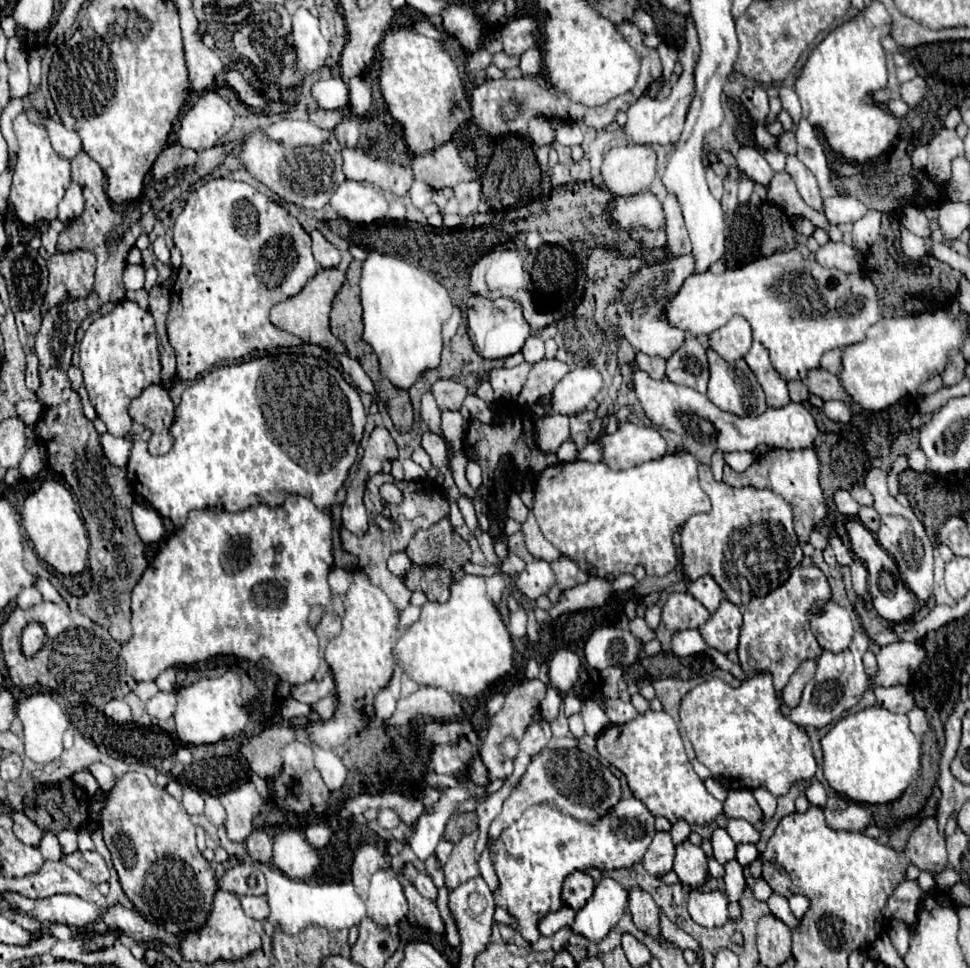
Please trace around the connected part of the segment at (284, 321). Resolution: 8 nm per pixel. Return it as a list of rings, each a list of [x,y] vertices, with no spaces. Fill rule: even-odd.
[[[321,268],[313,280],[309,280],[309,284],[293,298],[285,300],[285,302],[279,302],[277,306],[271,308],[271,322],[293,334],[293,336],[299,336],[303,342],[307,344],[317,344],[329,352],[335,352],[335,354],[345,354],[345,346],[341,344],[339,338],[333,338],[331,334],[331,328],[329,328],[329,312],[331,312],[331,302],[335,298],[335,294],[341,290],[345,282],[345,272],[337,270],[337,268],[331,268],[331,270],[325,270]]]

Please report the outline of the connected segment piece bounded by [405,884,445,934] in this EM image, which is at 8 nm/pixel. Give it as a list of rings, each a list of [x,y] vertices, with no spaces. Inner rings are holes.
[[[405,884],[405,898],[407,898],[409,906],[407,916],[409,923],[415,926],[425,926],[425,928],[429,928],[429,930],[433,930],[437,934],[445,932],[441,914],[439,914],[439,910],[437,910],[433,900],[423,898],[417,892],[417,888],[413,888],[413,884]]]

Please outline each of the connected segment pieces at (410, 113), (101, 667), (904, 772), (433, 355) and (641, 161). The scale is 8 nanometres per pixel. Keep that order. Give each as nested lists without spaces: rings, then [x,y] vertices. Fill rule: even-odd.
[[[389,30],[383,44],[381,44],[381,92],[389,106],[389,112],[395,120],[401,122],[405,142],[411,154],[417,156],[417,152],[429,152],[429,148],[437,148],[437,144],[447,142],[453,132],[471,120],[471,106],[469,98],[463,90],[459,72],[455,64],[451,62],[449,54],[439,46],[433,38],[395,38],[395,30]]]
[[[41,602],[27,610],[15,608],[7,622],[1,626],[1,648],[15,686],[25,688],[33,684],[47,686],[71,704],[89,704],[97,710],[113,698],[125,698],[135,690],[137,682],[125,674],[125,662],[121,660],[121,646],[109,636],[109,632],[79,612],[53,602]],[[29,622],[41,622],[47,630],[47,644],[31,658],[21,652],[21,630]]]
[[[871,706],[841,718],[823,738],[823,774],[829,786],[859,804],[897,800],[921,768],[921,742],[909,730],[905,714]]]
[[[371,252],[363,262],[361,304],[365,322],[363,340],[379,356],[381,370],[395,388],[409,390],[423,372],[439,368],[443,348],[441,328],[451,316],[453,302],[435,278],[401,258]]]
[[[615,146],[603,156],[601,178],[609,192],[631,196],[649,188],[657,156],[651,146]]]

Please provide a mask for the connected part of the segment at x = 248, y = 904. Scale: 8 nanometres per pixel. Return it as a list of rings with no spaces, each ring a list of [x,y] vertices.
[[[241,896],[239,900],[247,916],[255,920],[265,920],[269,916],[269,904],[265,896]]]

